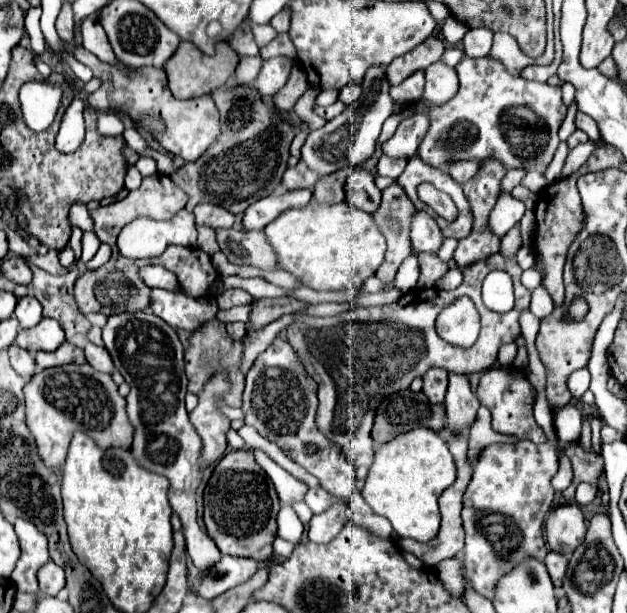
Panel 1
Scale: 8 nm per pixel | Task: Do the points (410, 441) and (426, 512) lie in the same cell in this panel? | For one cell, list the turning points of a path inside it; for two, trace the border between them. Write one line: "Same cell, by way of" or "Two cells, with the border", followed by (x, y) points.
Same cell, by way of (409, 477)

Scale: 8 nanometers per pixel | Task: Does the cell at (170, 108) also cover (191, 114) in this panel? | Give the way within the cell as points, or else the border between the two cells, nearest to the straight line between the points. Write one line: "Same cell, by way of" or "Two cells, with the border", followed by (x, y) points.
Same cell, by way of (181, 108)

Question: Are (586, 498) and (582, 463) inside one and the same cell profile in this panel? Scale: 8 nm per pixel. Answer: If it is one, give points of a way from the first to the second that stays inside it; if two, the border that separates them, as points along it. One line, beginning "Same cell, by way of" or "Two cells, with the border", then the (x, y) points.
Two cells, with the border (574, 503), (576, 489), (581, 482), (597, 485)

